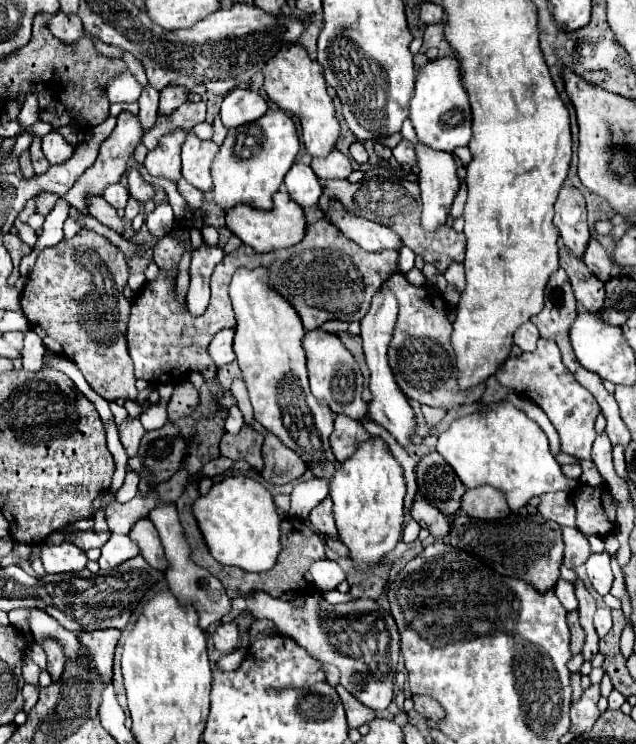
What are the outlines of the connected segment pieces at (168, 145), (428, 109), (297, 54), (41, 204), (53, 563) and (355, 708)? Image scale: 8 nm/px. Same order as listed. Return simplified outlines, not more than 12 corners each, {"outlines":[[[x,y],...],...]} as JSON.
{"outlines":[[[186,130],[168,132],[144,166],[152,176],[180,180]],[[454,56],[416,74],[410,122],[426,146],[470,142],[470,104]],[[286,44],[264,90],[300,118],[310,156],[336,148],[340,124],[322,64]],[[52,192],[36,196],[36,214],[46,216],[54,208],[58,196]],[[74,544],[42,546],[48,574],[86,568],[86,554]],[[336,686],[346,708],[348,726],[360,728],[376,712],[358,702],[344,686]]]}

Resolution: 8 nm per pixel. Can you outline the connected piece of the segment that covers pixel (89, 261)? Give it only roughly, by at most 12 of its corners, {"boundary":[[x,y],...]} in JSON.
{"boundary":[[104,236],[44,248],[20,292],[46,348],[136,398],[128,264]]}

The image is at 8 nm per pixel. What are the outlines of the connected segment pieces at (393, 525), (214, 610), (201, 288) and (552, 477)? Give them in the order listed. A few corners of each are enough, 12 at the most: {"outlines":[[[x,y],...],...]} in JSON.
{"outlines":[[[380,438],[330,482],[338,536],[358,572],[404,524],[402,468]],[[174,504],[148,514],[170,568],[170,592],[192,604],[206,630],[232,600],[206,568],[190,558]],[[208,244],[192,252],[186,304],[192,316],[204,314],[210,276],[224,252]],[[510,402],[454,420],[436,450],[512,512],[572,492],[544,430]]]}

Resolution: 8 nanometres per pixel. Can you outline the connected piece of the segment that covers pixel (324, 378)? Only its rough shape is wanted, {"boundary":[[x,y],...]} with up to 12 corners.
{"boundary":[[308,330],[310,390],[364,418],[362,372],[336,334]]}

